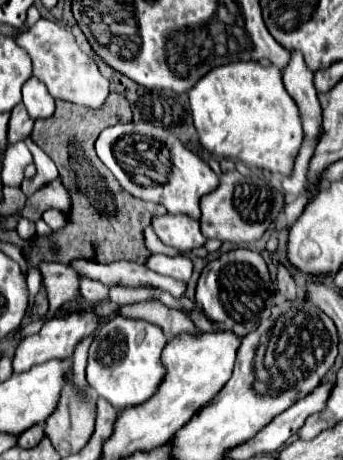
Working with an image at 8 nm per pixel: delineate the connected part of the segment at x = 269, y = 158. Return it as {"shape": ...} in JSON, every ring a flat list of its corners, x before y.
{"shape":[[232,62,210,70,196,86,188,92,190,112,194,126,200,136,200,144,218,158,234,158,248,166,264,168,270,172,280,172,284,176,292,174,294,158,302,146,302,122,298,108,282,84,282,74,276,66,262,66,258,62]]}

